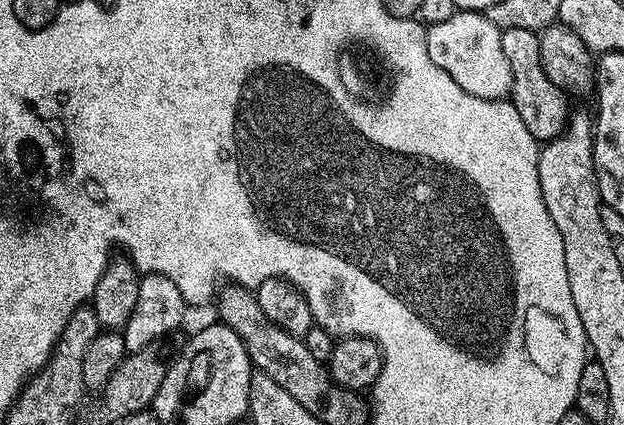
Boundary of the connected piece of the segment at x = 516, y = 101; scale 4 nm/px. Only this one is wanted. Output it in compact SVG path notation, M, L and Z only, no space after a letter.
M505 29L502 33L502 44L504 57L508 57L508 65L512 65L512 89L509 93L512 106L516 113L520 113L520 121L528 125L528 133L532 133L539 141L549 141L557 139L568 122L568 95L545 75L538 58L538 38L535 32L528 29Z

